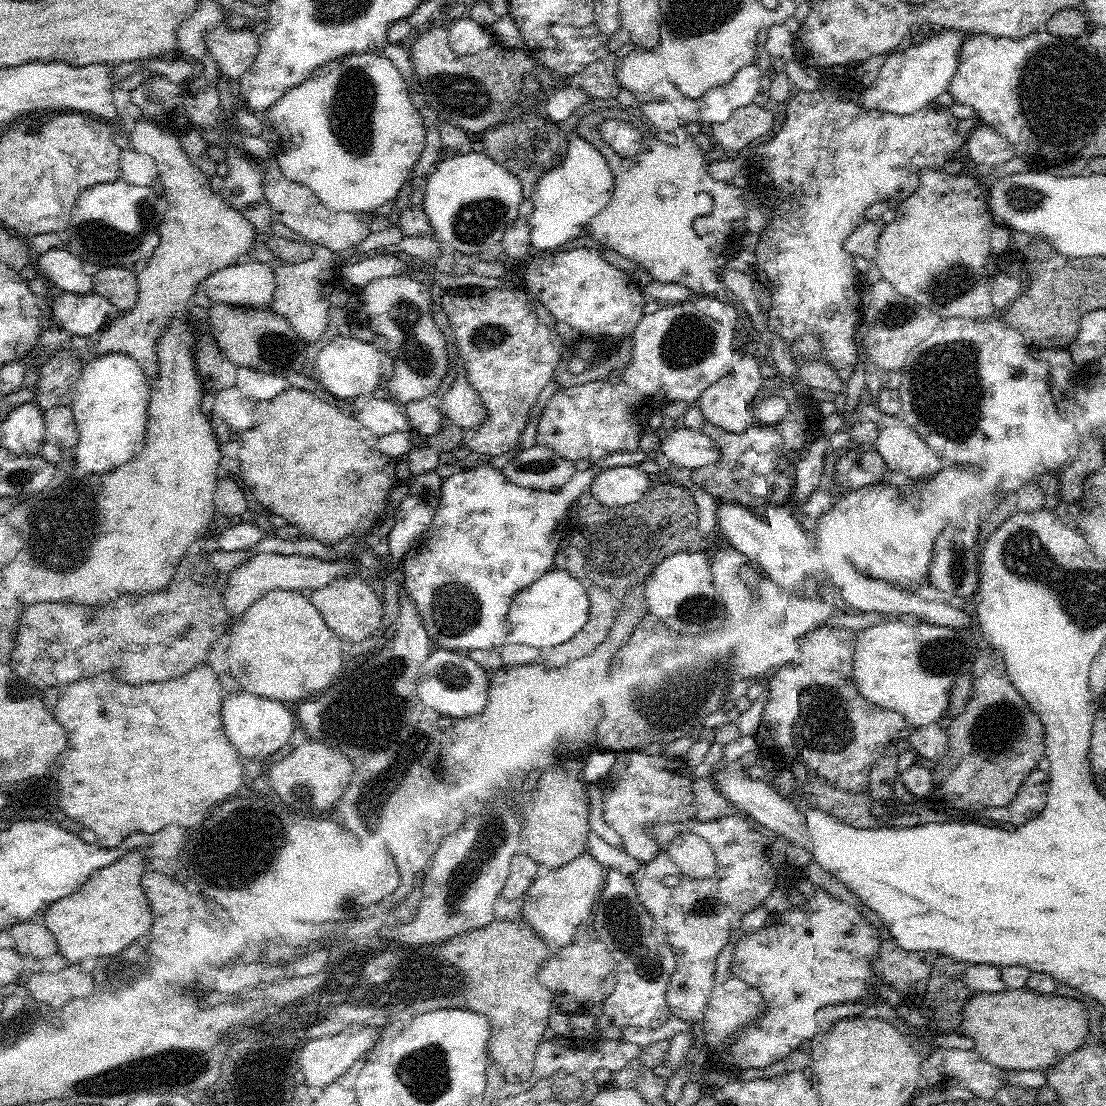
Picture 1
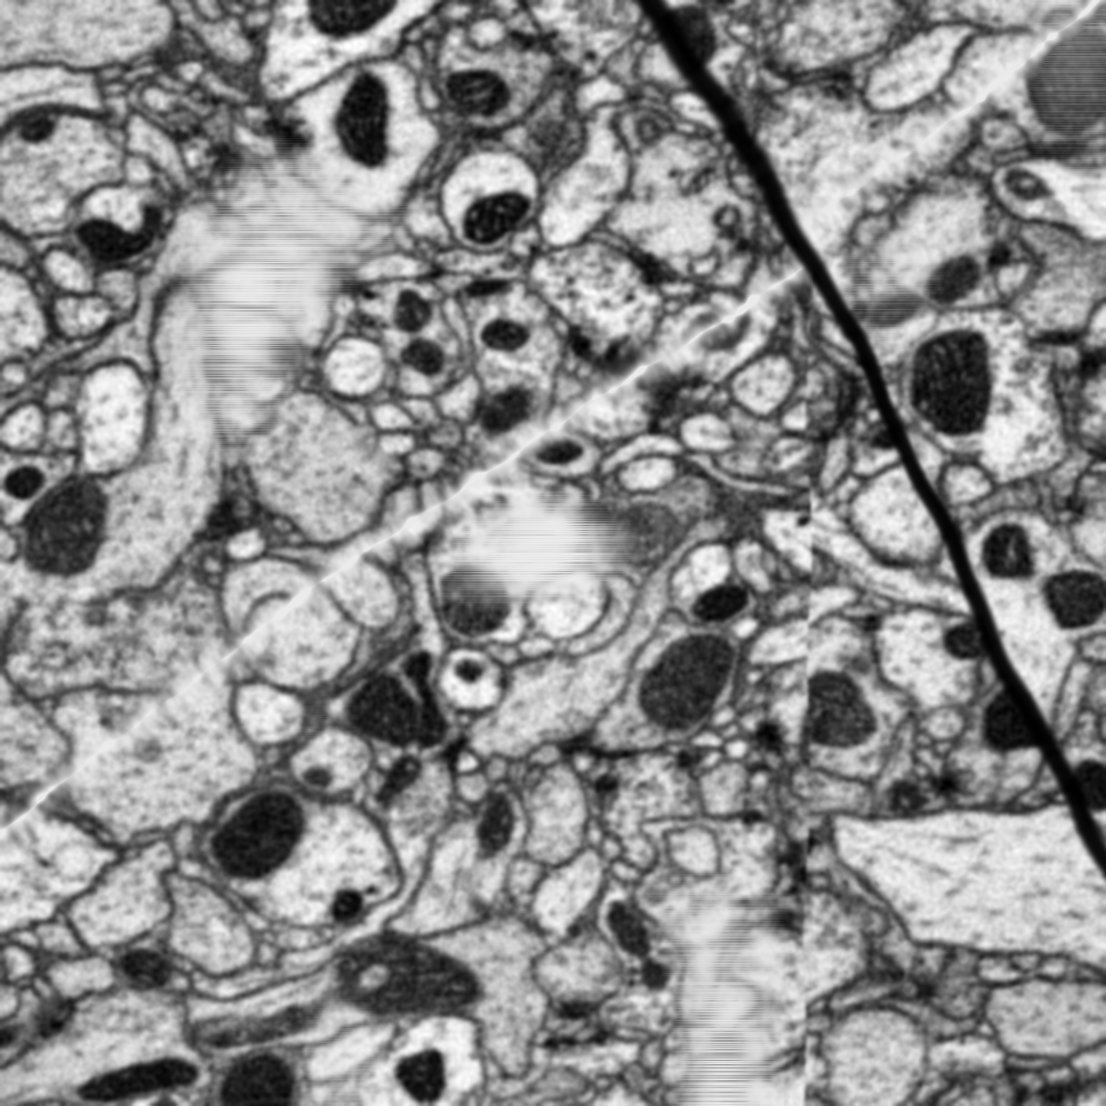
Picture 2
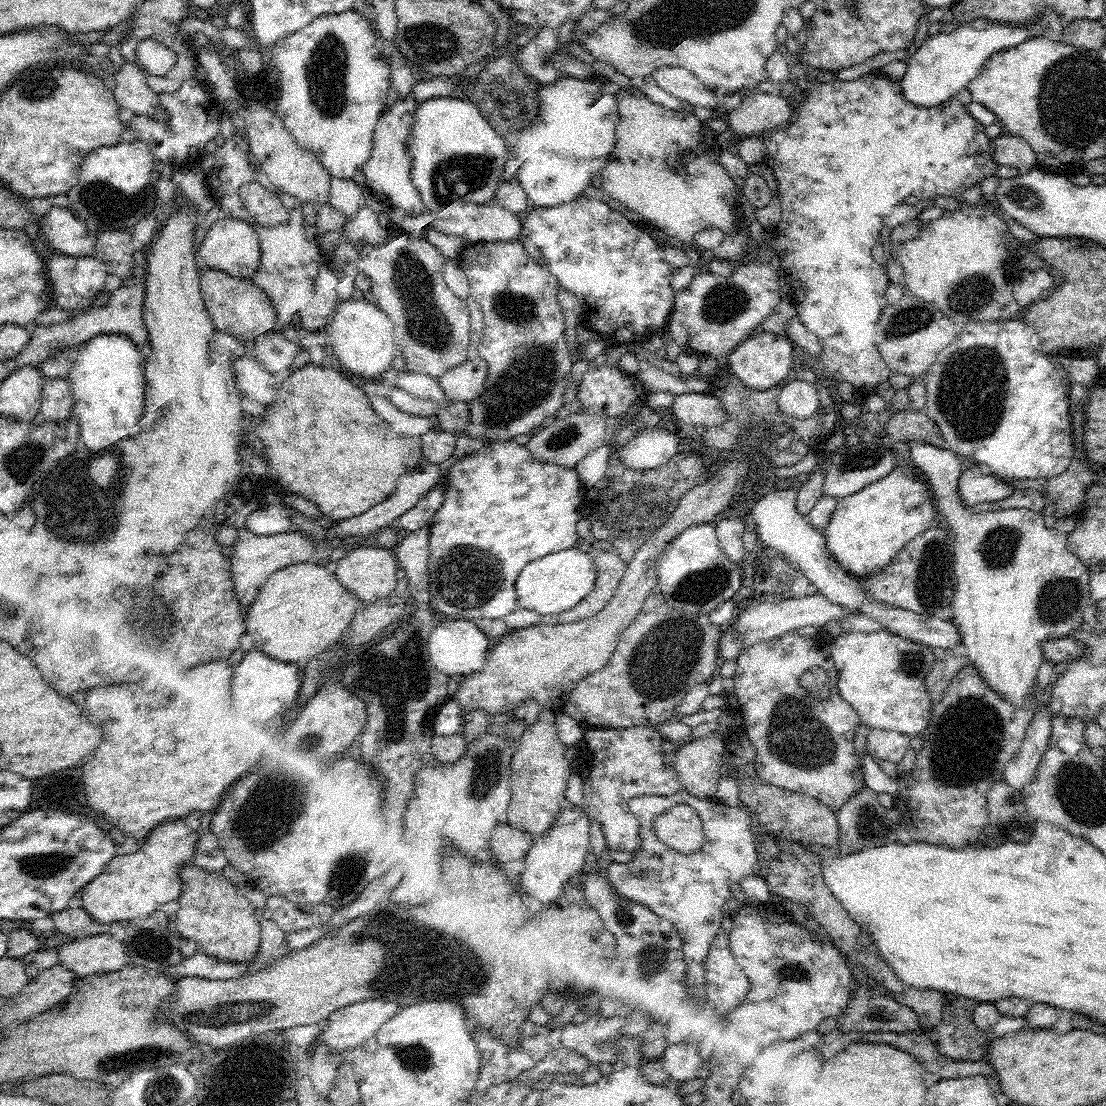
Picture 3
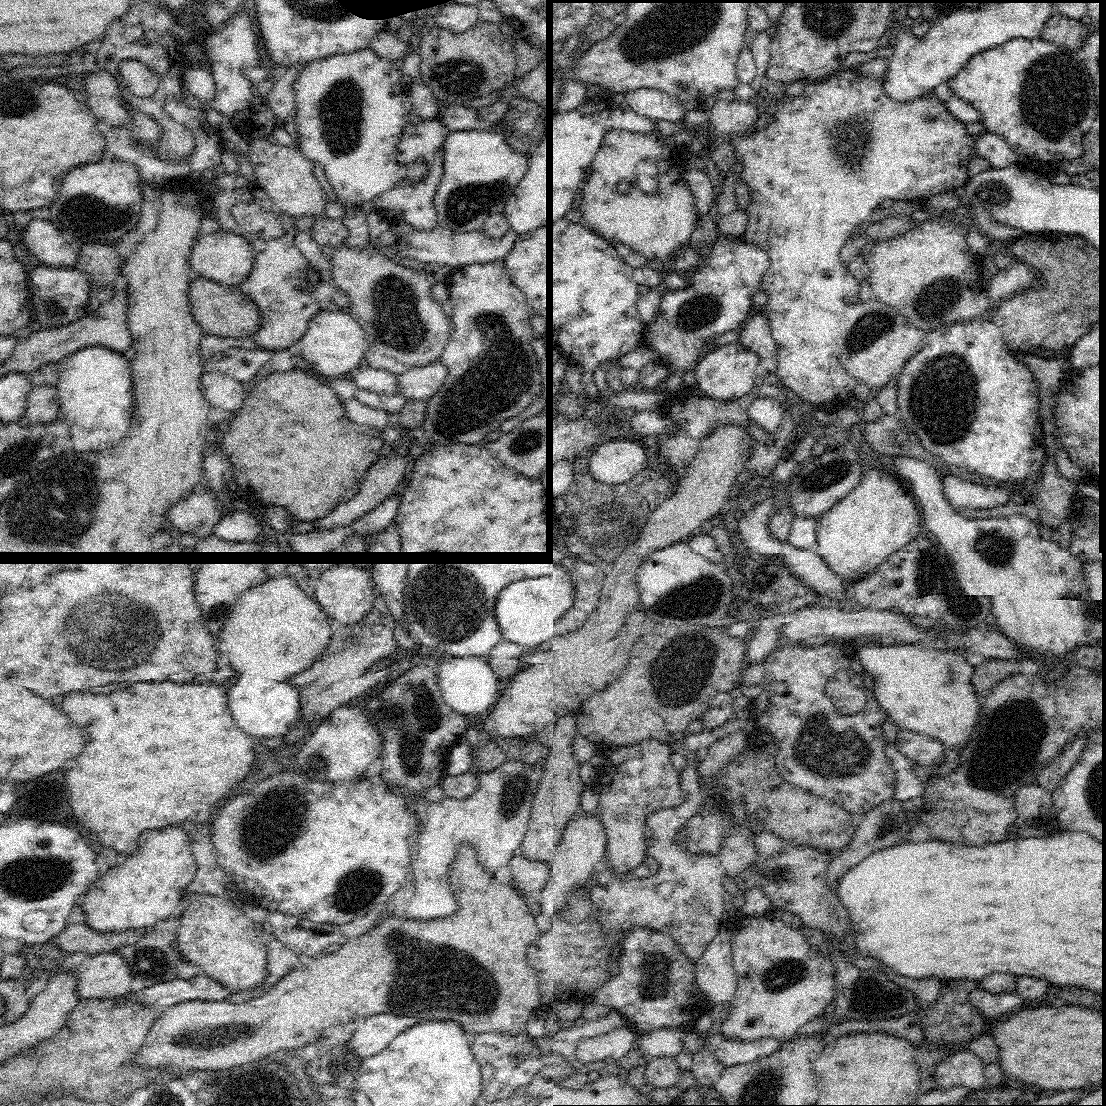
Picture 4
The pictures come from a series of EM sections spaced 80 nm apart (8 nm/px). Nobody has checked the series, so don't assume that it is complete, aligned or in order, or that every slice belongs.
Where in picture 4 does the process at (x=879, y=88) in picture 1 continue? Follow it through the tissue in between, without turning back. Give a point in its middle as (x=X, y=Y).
(x=915, y=69)

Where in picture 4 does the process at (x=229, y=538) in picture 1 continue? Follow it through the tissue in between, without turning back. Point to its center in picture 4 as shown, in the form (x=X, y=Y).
(x=238, y=526)

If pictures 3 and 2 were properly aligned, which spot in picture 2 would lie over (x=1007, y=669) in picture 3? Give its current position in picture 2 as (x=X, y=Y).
(x=1029, y=670)

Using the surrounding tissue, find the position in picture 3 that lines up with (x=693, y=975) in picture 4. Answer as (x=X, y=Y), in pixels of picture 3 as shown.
(x=697, y=966)

